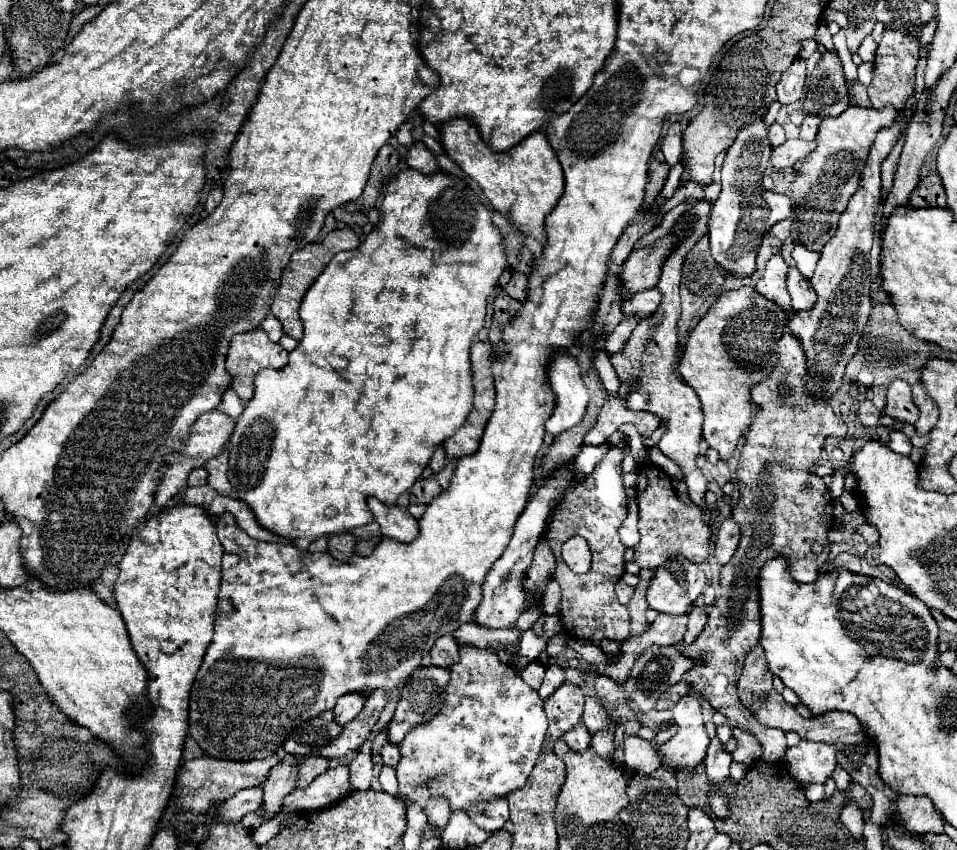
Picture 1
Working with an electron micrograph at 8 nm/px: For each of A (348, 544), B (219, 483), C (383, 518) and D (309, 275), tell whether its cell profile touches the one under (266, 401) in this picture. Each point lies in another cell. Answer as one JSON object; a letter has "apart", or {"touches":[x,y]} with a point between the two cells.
{"A":{"touches":[339,532]},"B":{"touches":[227,472]},"C":{"touches":[380,501]},"D":{"touches":[314,281]}}

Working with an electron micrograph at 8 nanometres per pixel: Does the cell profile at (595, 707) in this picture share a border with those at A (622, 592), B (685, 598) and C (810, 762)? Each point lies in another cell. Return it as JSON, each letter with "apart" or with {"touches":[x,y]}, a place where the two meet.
{"A":"apart","B":"apart","C":"apart"}

